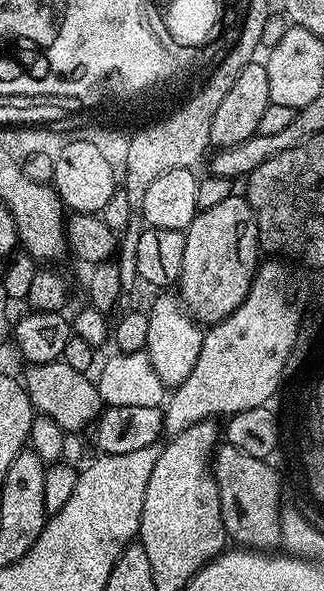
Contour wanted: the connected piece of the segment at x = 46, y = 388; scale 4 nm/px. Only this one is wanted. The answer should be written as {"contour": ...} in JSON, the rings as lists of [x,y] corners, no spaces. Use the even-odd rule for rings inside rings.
{"contour":[[[63,358],[45,364],[28,364],[25,369],[22,383],[28,391],[33,409],[39,415],[54,418],[54,422],[58,422],[66,434],[80,432],[84,427],[87,429],[100,415],[102,401],[99,387],[93,381],[91,384],[85,373],[73,370]]]}

